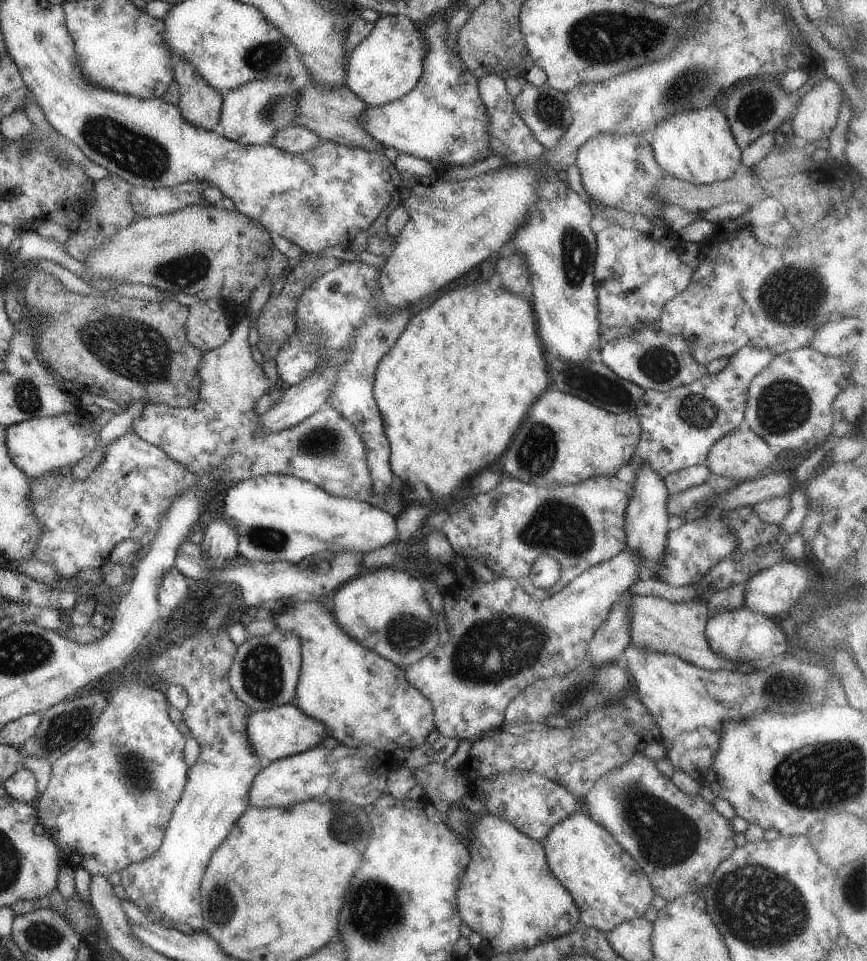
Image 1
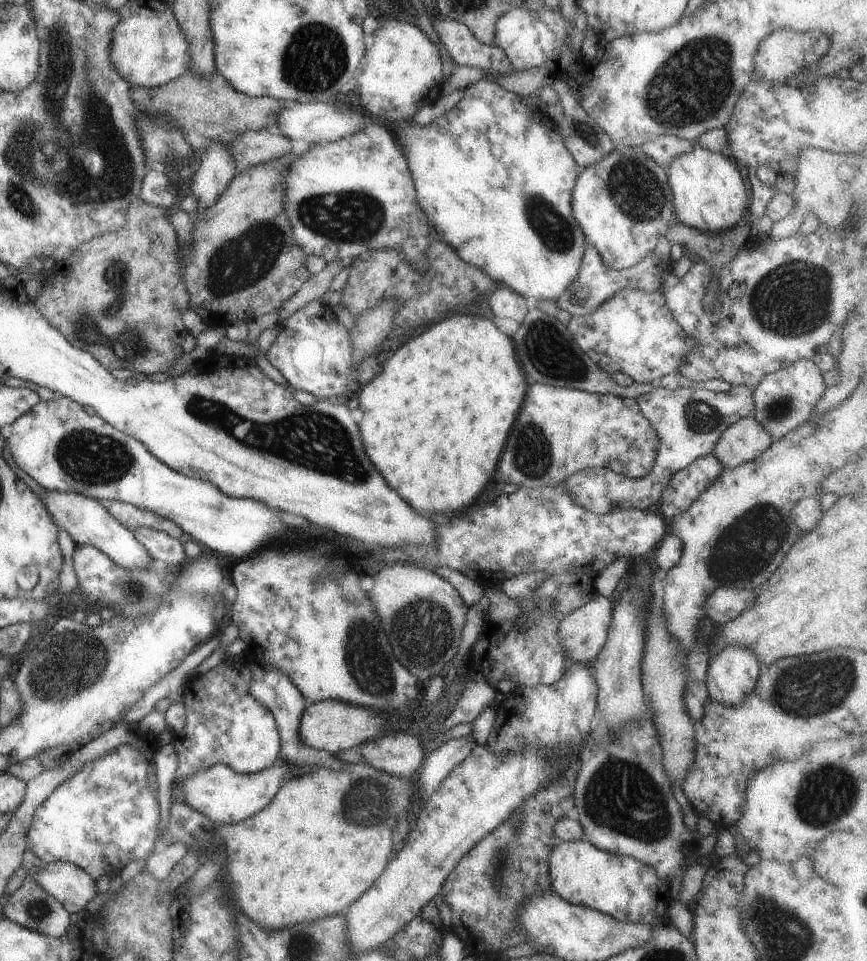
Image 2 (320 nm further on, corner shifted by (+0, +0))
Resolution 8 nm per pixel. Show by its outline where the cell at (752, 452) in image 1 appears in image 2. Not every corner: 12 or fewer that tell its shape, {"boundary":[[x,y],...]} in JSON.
{"boundary":[[752,417],[719,435],[711,454],[724,469],[757,458],[772,436]]}

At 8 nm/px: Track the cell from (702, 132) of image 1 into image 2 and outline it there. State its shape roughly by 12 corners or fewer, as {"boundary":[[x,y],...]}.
{"boundary":[[693,143],[666,177],[674,220],[721,233],[748,216],[738,165]]}

